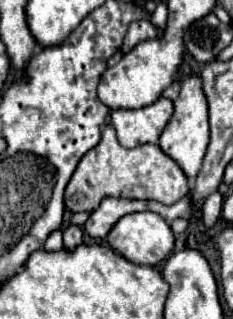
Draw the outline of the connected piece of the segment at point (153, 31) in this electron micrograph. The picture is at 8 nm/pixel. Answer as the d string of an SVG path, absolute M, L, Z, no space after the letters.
M143 19L143 21L133 21L129 25L129 31L125 35L125 41L123 41L123 47L121 51L123 53L129 53L135 45L139 45L141 41L147 41L147 39L157 39L159 37L159 31L157 27L149 21L149 19Z

